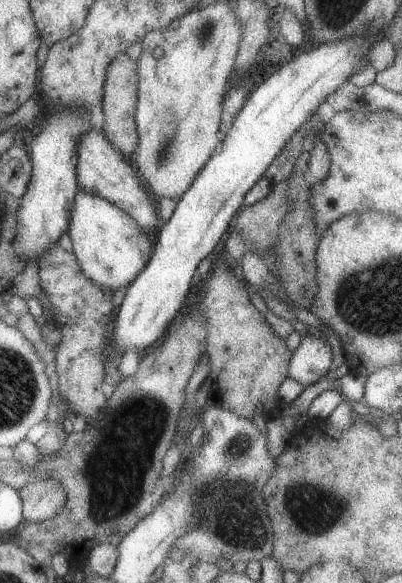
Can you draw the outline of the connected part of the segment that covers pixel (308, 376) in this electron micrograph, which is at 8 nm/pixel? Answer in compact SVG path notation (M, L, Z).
M306 334L289 358L288 376L305 388L327 375L332 361L329 344Z

